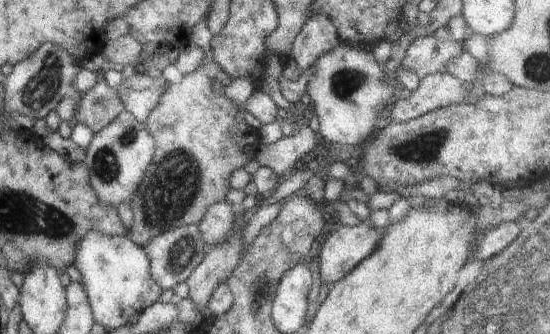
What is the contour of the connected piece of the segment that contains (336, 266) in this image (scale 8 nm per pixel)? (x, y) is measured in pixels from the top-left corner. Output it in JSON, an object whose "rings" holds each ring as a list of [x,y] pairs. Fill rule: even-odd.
{"rings":[[[364,221],[352,228],[342,226],[342,228],[328,236],[319,255],[322,286],[327,284],[329,287],[332,287],[338,280],[348,275],[360,262],[370,257],[376,251],[376,248],[379,247],[383,234],[384,230],[371,227],[367,221]]]}

